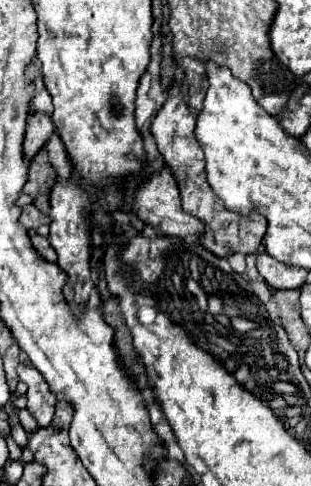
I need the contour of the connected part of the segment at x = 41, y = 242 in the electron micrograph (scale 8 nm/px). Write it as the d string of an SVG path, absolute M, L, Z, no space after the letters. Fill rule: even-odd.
M29 230L29 238L31 238L33 248L35 248L47 262L55 262L55 260L57 260L57 254L55 254L55 250L51 248L51 244L49 244L47 238L39 236L35 230Z

